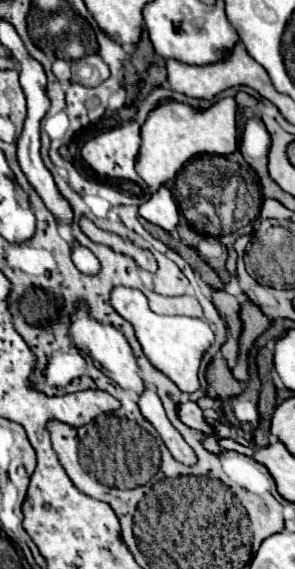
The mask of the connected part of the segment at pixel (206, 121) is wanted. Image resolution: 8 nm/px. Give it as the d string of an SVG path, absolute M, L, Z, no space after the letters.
M223 98L205 112L195 112L191 106L173 100L161 102L161 106L149 114L141 128L143 144L135 164L137 174L147 182L151 190L159 190L175 178L187 160L199 154L233 154L239 146L237 110L235 98Z

